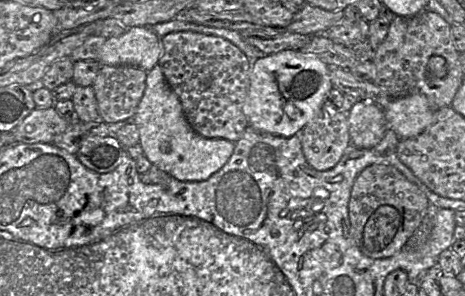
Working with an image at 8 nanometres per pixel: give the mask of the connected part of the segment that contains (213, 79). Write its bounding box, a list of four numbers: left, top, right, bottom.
[158,31,251,142]

